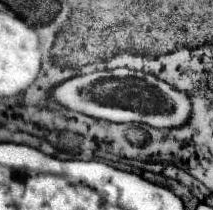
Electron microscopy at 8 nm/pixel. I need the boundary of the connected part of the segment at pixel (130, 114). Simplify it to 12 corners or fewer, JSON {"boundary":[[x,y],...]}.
{"boundary":[[132,69],[66,79],[50,97],[114,123],[182,127],[186,93]]}

